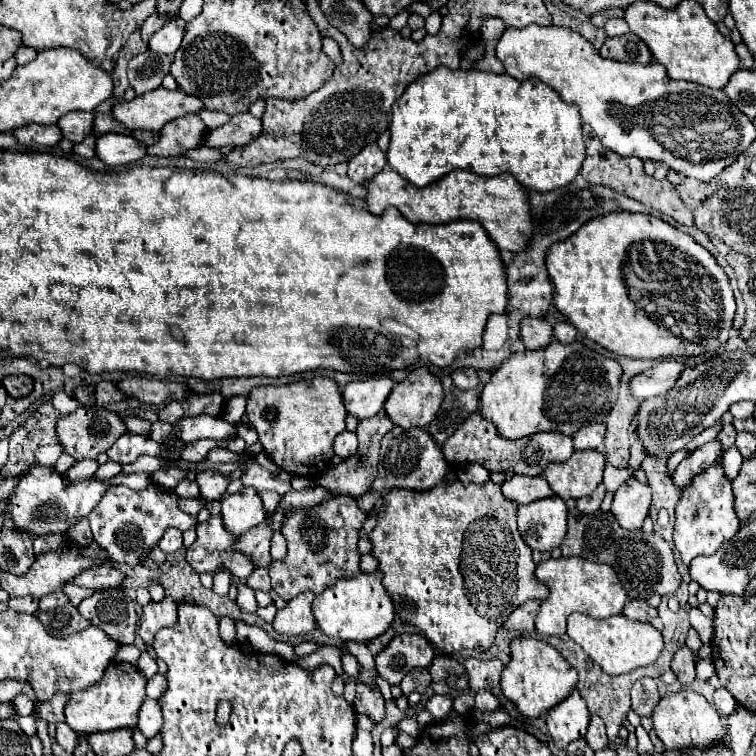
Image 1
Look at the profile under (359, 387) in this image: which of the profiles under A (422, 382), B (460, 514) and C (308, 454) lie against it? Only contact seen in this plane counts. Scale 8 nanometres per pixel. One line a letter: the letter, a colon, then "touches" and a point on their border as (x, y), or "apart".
A: touches (388, 396)
B: apart
C: touches (343, 401)

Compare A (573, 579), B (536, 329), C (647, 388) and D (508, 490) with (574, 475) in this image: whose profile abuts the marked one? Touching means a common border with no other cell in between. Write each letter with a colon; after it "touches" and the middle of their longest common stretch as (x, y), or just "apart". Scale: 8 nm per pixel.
A: apart
B: apart
C: apart
D: touches (548, 484)

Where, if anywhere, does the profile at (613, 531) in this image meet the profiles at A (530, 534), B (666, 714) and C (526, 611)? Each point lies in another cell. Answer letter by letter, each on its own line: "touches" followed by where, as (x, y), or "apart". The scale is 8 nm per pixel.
A: touches (566, 529)
B: apart
C: apart

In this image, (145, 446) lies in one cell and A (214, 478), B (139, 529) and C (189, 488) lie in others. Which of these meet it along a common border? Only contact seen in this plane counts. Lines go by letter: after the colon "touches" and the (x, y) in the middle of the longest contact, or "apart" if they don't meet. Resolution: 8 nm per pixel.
A: apart
B: apart
C: apart

